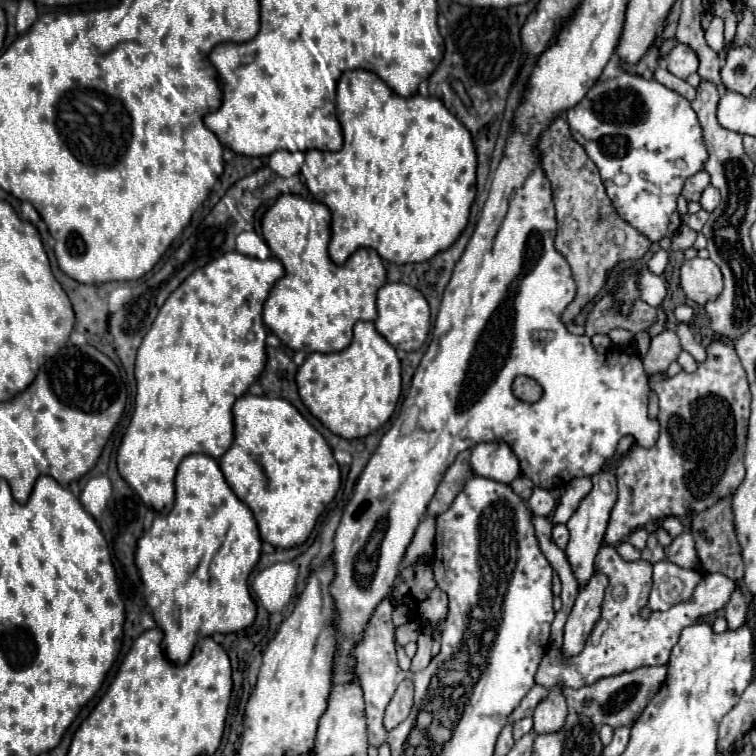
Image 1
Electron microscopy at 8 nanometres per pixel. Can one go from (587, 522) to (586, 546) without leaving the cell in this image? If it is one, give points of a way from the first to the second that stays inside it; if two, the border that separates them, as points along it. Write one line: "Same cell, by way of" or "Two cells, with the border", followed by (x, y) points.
Same cell, by way of (578, 530)

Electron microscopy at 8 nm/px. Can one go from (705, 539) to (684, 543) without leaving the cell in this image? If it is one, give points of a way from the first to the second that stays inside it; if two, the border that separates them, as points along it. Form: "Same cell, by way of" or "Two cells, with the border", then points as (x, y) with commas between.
Two cells, with the border (689, 528), (696, 542), (696, 551), (698, 552), (701, 567), (700, 571)

